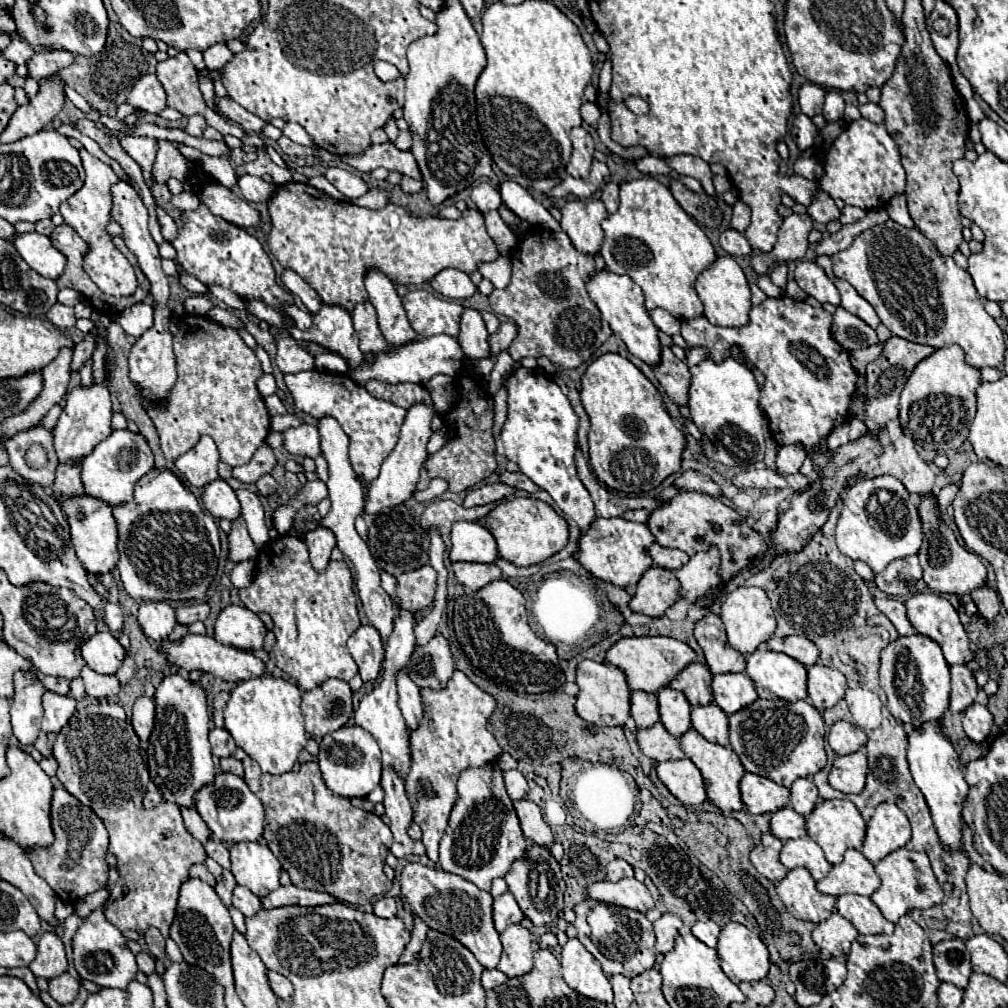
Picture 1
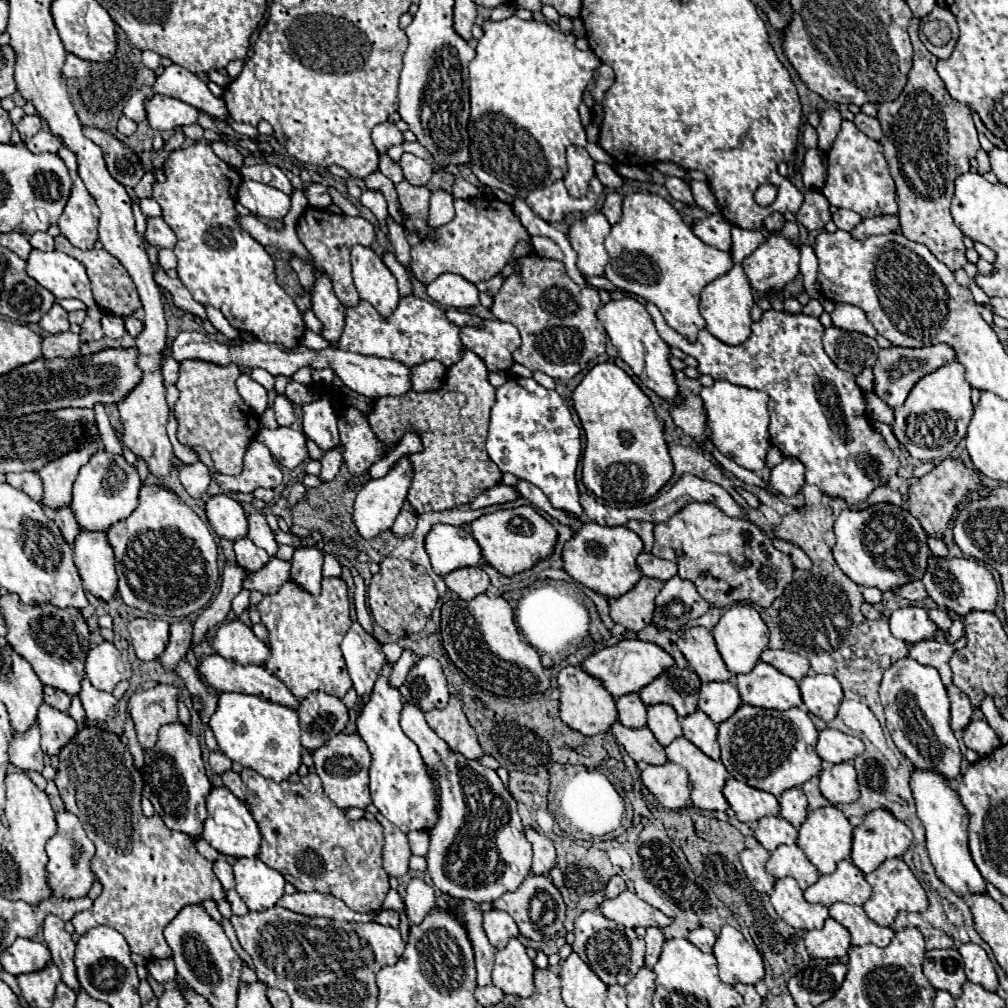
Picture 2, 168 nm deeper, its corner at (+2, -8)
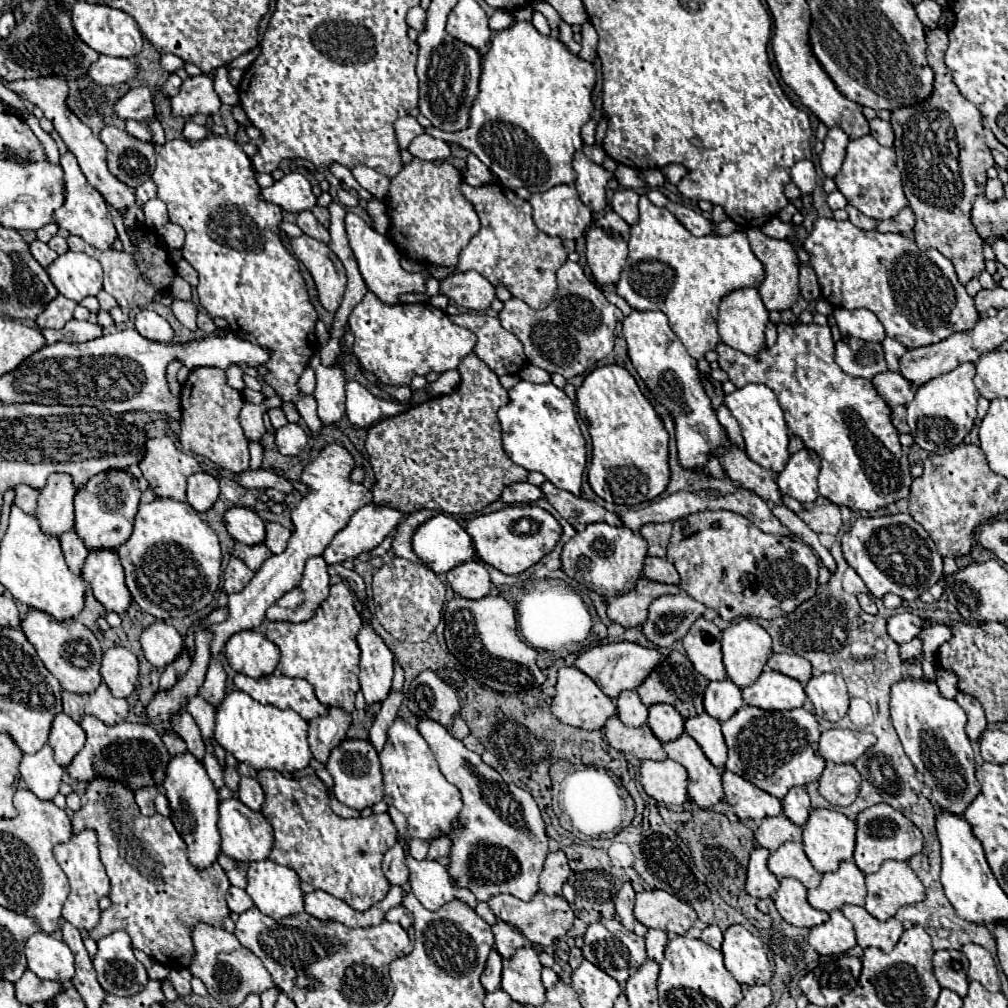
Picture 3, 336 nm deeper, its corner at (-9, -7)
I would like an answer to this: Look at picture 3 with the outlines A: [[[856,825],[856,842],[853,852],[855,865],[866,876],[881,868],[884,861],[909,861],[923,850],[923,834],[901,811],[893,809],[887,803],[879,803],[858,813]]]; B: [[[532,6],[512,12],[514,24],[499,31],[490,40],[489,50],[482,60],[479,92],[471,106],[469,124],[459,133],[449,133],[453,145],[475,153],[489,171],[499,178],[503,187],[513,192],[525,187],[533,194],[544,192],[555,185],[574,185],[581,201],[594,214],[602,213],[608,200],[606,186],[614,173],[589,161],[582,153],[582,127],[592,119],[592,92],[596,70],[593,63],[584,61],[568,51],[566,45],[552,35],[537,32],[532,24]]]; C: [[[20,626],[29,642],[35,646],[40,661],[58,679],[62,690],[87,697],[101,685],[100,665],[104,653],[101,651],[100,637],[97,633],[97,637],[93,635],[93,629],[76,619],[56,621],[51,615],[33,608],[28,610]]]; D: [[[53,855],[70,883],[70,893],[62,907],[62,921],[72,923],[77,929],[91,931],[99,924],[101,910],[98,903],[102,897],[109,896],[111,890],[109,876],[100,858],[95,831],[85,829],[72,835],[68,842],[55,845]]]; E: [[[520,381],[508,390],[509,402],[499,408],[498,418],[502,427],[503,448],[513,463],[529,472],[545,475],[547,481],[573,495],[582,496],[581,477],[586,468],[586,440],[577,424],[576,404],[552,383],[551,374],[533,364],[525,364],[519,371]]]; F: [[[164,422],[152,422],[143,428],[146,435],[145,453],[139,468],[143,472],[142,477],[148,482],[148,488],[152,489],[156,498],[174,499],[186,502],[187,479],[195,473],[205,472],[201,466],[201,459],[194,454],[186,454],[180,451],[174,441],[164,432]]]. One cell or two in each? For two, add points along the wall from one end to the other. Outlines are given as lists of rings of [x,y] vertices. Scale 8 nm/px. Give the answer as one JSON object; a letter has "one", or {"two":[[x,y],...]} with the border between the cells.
{"A":"one","B":{"two":[[580,149],[574,154],[571,162],[575,174],[574,184]]},"C":"one","D":"one","E":{"two":[[520,380],[529,380],[535,383],[551,382]]},"F":"one"}

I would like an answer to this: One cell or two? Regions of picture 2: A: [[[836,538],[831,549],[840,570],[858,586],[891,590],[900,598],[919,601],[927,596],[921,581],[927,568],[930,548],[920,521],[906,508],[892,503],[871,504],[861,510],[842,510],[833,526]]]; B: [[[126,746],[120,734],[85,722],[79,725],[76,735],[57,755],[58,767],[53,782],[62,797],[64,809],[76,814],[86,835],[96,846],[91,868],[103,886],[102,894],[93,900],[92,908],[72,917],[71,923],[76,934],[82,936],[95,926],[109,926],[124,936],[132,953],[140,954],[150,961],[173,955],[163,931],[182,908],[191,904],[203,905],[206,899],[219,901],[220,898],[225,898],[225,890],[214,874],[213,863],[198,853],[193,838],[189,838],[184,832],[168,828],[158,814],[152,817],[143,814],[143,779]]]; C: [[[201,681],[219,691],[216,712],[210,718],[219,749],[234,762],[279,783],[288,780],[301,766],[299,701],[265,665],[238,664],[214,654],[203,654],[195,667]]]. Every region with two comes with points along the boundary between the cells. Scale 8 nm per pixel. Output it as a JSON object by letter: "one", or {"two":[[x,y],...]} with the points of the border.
{"A":{"two":[[920,579],[911,579],[891,590]]},"B":"one","C":{"two":[[220,693],[223,691],[234,691],[259,695],[296,710]]}}

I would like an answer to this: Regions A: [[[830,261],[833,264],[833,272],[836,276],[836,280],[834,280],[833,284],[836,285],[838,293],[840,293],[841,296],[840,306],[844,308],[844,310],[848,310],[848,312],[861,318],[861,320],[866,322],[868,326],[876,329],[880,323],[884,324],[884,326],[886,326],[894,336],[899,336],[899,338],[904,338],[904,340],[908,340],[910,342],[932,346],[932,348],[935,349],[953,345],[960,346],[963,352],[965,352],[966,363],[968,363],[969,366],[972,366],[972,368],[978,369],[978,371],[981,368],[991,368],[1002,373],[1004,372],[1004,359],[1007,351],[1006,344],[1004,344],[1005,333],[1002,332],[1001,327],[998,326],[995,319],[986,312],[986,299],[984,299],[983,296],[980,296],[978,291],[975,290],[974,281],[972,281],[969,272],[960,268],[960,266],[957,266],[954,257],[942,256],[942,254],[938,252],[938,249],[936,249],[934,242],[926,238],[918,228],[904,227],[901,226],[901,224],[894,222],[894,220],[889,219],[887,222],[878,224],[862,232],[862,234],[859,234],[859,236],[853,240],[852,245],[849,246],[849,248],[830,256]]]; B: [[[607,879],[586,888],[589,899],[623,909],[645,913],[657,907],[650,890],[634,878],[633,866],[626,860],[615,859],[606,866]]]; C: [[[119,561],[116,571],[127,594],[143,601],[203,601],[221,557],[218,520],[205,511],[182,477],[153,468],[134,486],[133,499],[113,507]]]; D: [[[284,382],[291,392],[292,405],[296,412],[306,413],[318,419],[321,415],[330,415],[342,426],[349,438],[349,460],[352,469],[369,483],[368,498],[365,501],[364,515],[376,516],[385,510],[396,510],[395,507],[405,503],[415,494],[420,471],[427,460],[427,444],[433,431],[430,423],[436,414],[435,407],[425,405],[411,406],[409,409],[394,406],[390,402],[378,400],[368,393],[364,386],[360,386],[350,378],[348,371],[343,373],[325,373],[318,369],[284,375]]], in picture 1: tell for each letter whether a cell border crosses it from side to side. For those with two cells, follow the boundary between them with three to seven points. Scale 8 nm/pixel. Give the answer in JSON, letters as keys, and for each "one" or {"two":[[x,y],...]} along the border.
{"A":{"two":[[836,279],[845,279],[873,308],[881,322]]},"B":{"two":[[633,877],[621,877],[615,882],[607,879]]},"C":"one","D":{"two":[[407,409],[393,449],[383,460],[376,477],[369,483]]}}

